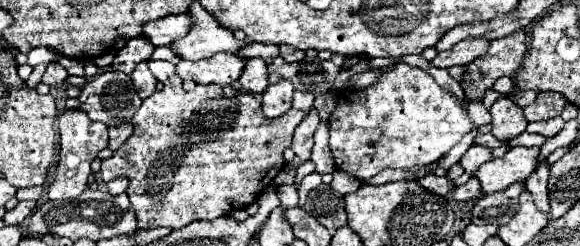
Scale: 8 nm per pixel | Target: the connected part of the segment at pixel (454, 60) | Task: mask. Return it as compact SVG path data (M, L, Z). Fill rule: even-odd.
M464 39L456 43L456 47L452 47L450 51L438 53L432 65L440 69L448 69L454 65L472 63L472 59L478 59L480 55L484 55L484 51L488 51L488 43L490 43L488 39Z

